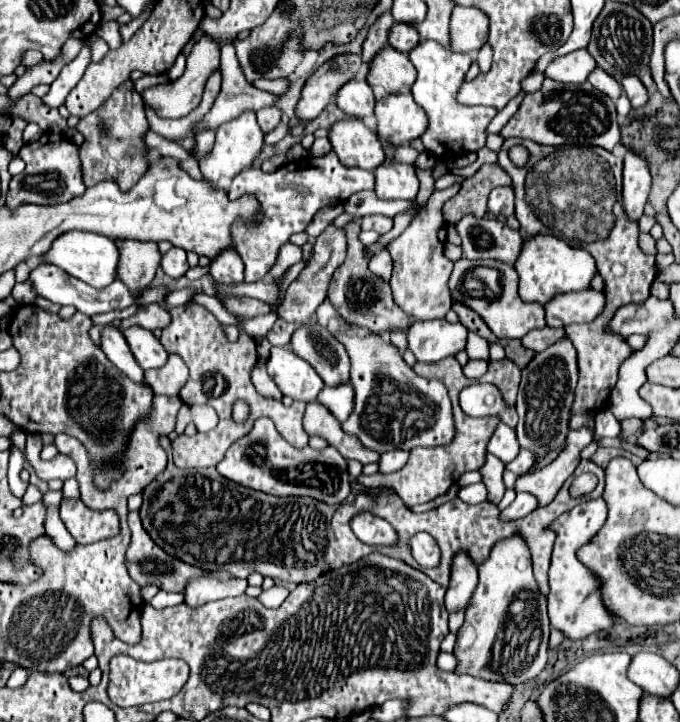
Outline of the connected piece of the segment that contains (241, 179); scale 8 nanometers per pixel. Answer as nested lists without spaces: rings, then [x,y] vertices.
[[[329,152],[327,156],[321,158],[309,156],[297,162],[299,164],[289,162],[271,174],[263,172],[261,168],[243,170],[233,178],[227,190],[229,200],[237,200],[245,194],[251,194],[259,202],[259,212],[251,220],[235,220],[231,228],[233,246],[245,264],[245,282],[263,280],[269,268],[275,264],[279,248],[285,242],[289,242],[291,234],[305,230],[307,224],[317,214],[317,210],[331,204],[341,204],[355,192],[373,190],[375,184],[373,172],[343,166],[337,160],[335,152]]]

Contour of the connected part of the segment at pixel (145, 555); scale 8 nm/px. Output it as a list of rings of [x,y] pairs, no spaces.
[[[131,510],[128,513],[128,526],[131,528],[131,544],[129,544],[129,552],[127,552],[127,570],[129,576],[139,584],[155,584],[159,590],[183,590],[187,580],[193,576],[201,576],[207,574],[205,570],[199,570],[195,566],[189,566],[177,558],[171,558],[169,554],[165,554],[151,538],[149,534],[143,530],[139,511]]]

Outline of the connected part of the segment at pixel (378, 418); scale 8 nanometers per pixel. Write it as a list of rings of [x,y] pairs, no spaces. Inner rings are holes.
[[[341,320],[341,330],[335,332],[337,340],[347,348],[351,358],[351,382],[355,388],[355,410],[343,430],[357,436],[363,446],[383,454],[389,450],[413,450],[417,446],[441,446],[449,444],[455,434],[451,400],[447,388],[437,380],[417,376],[413,368],[403,360],[399,350],[385,342],[381,336],[347,336],[351,326]],[[411,394],[411,414],[395,414],[401,408],[401,396]]]

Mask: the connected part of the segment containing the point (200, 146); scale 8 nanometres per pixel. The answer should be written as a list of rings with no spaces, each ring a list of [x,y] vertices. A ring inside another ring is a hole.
[[[201,130],[201,132],[195,136],[195,140],[197,140],[195,160],[199,160],[205,152],[211,150],[211,146],[213,146],[213,142],[215,142],[215,132],[213,132],[213,130]]]

